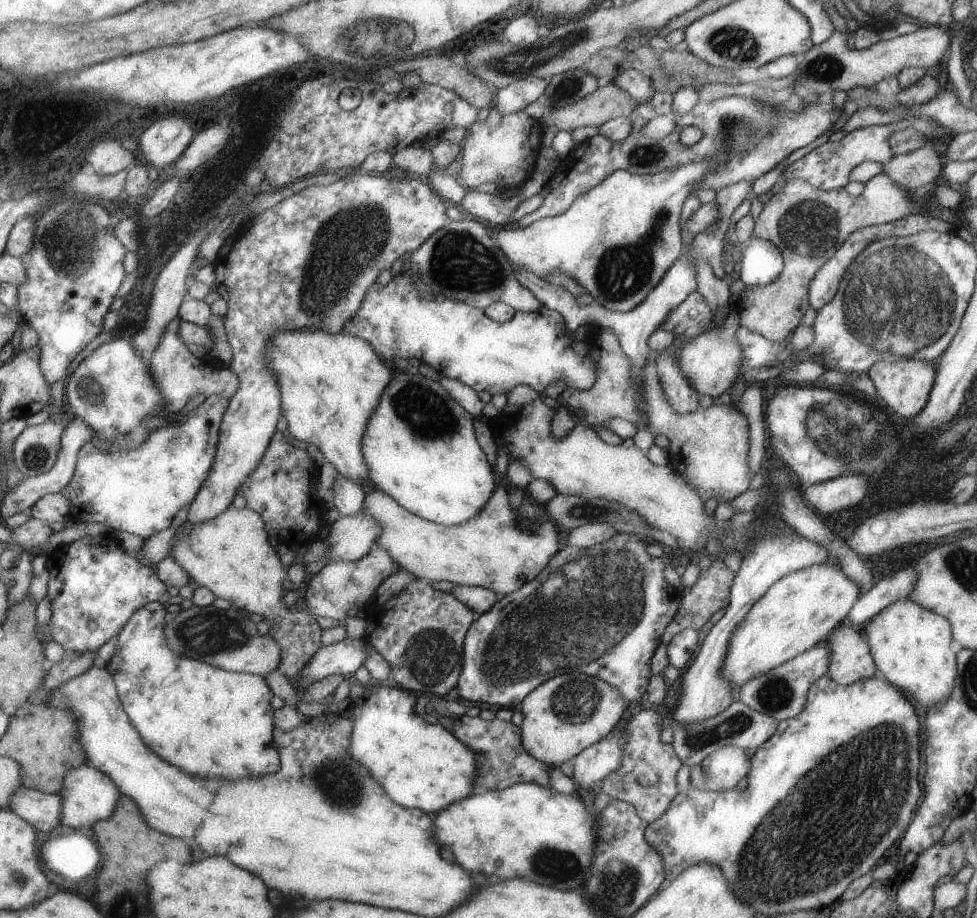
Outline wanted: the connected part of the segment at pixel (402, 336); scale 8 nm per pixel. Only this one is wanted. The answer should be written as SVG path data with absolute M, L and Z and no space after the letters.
M401 271L393 276L385 286L373 282L367 288L367 294L359 310L343 324L343 329L351 336L361 338L385 362L393 358L415 358L422 364L431 366L440 376L458 380L469 386L475 393L485 391L489 395L507 395L517 385L525 385L535 392L542 393L553 383L561 381L565 388L587 390L595 382L596 374L593 360L581 356L571 348L571 331L565 327L563 318L555 310L547 309L543 304L535 312L515 311L507 322L491 321L481 309L473 308L465 302L455 302L451 298L444 300L421 300L419 291L411 280L409 271Z

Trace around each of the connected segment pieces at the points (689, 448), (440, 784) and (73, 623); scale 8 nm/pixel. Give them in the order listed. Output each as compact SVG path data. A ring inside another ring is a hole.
M653 350L647 352L647 360L641 372L644 373L644 397L647 400L647 417L648 428L651 436L655 437L661 434L667 438L669 442L668 452L671 456L670 467L673 471L683 476L684 482L691 482L695 486L695 492L699 494L699 498L703 501L709 498L715 498L717 503L730 502L733 498L740 496L748 486L752 475L749 474L749 466L747 466L747 454L749 454L749 424L747 420L733 406L711 405L707 408L697 406L695 411L685 412L685 414L675 414L671 410L671 402L665 400L661 384L655 372L655 358L657 353Z
M393 686L364 689L343 710L343 717L352 725L347 752L371 772L371 778L395 804L431 816L475 792L475 754L441 724L415 714L418 695Z
M111 530L96 536L83 536L70 544L57 546L47 556L47 563L49 581L46 594L51 600L48 628L51 628L54 643L68 653L96 652L110 638L120 633L123 624L141 609L143 604L156 601L161 605L166 605L170 597L167 587L157 578L156 572L124 552L121 542ZM92 618L95 618L97 623L95 630L89 630L87 626Z

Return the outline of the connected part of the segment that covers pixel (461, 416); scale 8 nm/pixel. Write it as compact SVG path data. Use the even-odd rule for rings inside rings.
M404 372L393 374L391 382L385 386L379 404L375 406L375 412L371 414L371 418L367 420L363 438L361 438L361 454L369 472L369 485L374 489L379 489L386 496L389 496L396 504L399 504L404 510L415 514L415 516L423 518L429 522L433 522L443 526L459 526L463 522L469 522L473 516L477 516L481 512L481 508L489 502L489 496L493 494L498 478L495 470L487 462L487 458L481 450L477 438L475 436L475 428L473 428L473 417L471 417L465 408L459 406L455 400L450 398L450 395L438 384L431 380L423 378L419 373L407 375Z

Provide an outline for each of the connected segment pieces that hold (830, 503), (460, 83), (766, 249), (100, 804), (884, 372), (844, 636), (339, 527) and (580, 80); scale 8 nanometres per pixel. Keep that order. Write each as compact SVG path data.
M843 474L839 478L802 487L802 496L815 512L825 516L859 504L868 487L863 474Z
M437 51L420 54L406 61L396 61L389 67L396 73L415 72L421 79L421 83L436 85L440 88L452 91L460 98L463 98L467 104L475 106L477 109L491 108L493 106L494 96L496 94L491 86L487 85L483 80L479 80L479 78L471 74L471 72L468 72L456 59L451 60L444 55L441 56Z
M751 234L739 266L739 279L746 286L766 286L779 277L783 258L775 244Z
M81 764L67 772L61 780L61 790L58 792L61 798L61 816L59 816L59 825L68 826L69 828L92 828L95 822L111 818L111 812L115 812L115 802L117 802L117 786L111 782L107 774L101 770Z
M911 358L899 359L895 362L875 362L867 375L878 395L878 403L889 407L897 416L914 418L927 403L931 388L934 384L934 363L921 362Z
M844 621L829 634L824 642L829 646L829 654L831 654L826 676L836 684L849 685L865 678L873 678L875 672L877 672L875 662L873 662L869 646L861 629L852 627L848 622Z
M359 512L355 516L340 516L330 524L330 530L325 540L315 540L303 556L306 563L315 560L325 560L326 563L335 560L358 561L369 552L371 546L381 534L381 524Z
M580 67L555 74L545 86L543 96L549 100L551 108L559 110L575 105L597 88L597 80Z

